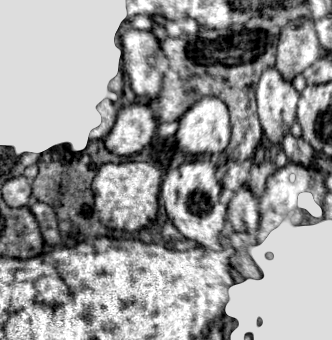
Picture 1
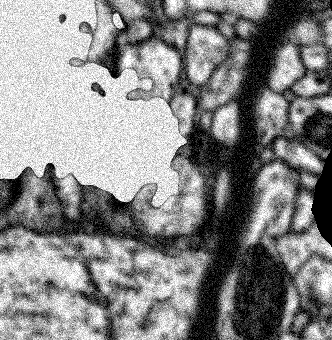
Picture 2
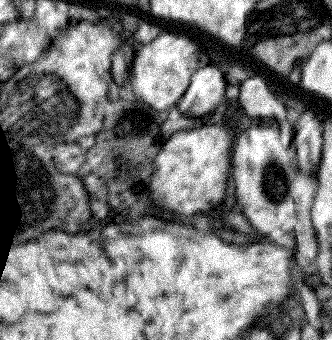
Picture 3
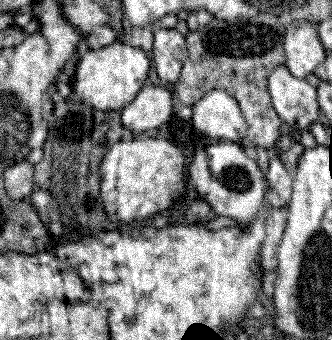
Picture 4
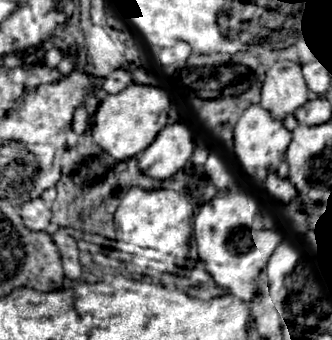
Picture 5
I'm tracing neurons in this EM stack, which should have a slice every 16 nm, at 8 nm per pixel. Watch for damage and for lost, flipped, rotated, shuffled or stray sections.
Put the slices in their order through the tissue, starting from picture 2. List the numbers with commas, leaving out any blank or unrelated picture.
2, 4, 1, 5, 3

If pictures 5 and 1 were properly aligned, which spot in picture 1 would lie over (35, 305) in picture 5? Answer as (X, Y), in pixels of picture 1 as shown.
(15, 271)

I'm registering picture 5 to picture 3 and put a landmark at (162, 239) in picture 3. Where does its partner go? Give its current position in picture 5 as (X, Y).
(133, 298)

